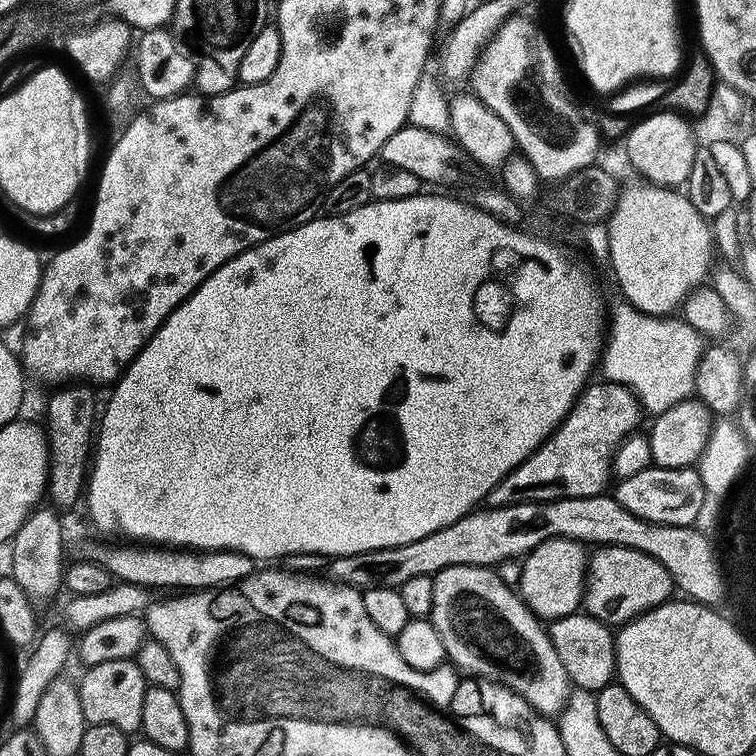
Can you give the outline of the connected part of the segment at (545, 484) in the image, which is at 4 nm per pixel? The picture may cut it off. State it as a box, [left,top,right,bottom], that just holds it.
[487,381,642,508]

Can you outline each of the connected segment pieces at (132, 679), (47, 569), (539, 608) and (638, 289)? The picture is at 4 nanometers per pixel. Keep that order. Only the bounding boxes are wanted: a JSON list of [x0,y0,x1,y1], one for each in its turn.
[[78,659,150,734],[11,506,66,602],[518,536,589,622],[606,182,712,316]]

